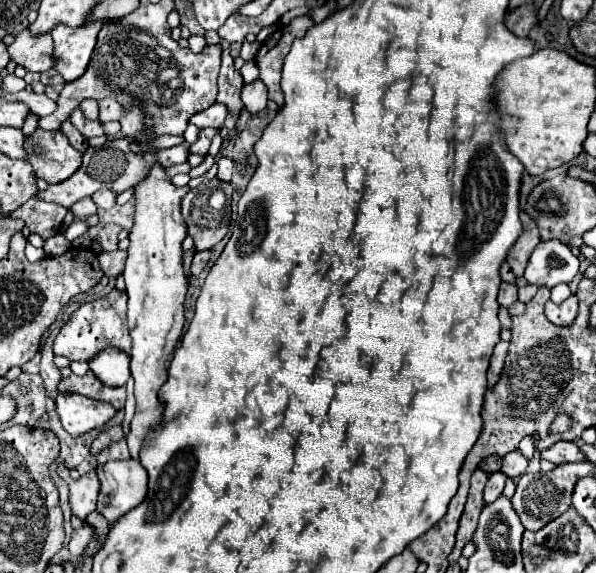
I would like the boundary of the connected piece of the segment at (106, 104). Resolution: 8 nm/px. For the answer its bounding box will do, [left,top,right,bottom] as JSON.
[99,99,123,121]

